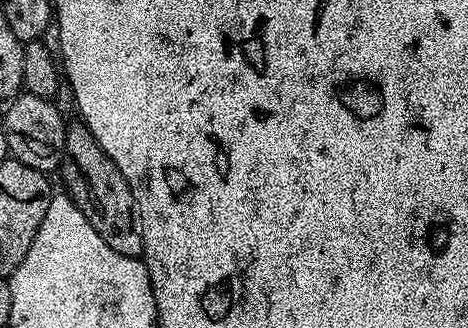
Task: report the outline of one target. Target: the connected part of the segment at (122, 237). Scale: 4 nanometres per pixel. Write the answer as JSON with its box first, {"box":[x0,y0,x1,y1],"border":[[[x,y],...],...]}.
{"box":[62,121,143,258],"border":[[[82,121],[72,122],[65,133],[62,171],[66,194],[71,196],[77,209],[89,217],[89,225],[101,233],[105,245],[109,245],[109,249],[117,249],[117,253],[125,257],[140,258],[143,254],[143,232],[133,226],[137,219],[133,193],[125,177],[121,177],[121,169],[113,165]]]}

